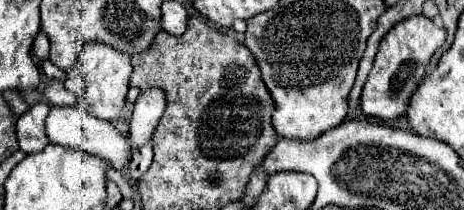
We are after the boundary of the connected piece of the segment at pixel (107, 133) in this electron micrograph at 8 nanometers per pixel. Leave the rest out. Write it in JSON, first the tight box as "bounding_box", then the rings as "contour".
{"bounding_box":[45,105,129,171],"contour":[[[71,105],[71,107],[53,107],[51,113],[47,115],[45,129],[47,129],[47,137],[49,137],[51,143],[69,145],[69,147],[77,147],[77,149],[83,149],[87,153],[99,155],[99,157],[107,159],[117,171],[123,169],[129,161],[129,151],[127,151],[125,137],[109,121],[101,121],[101,119],[81,111],[75,105]]]}

